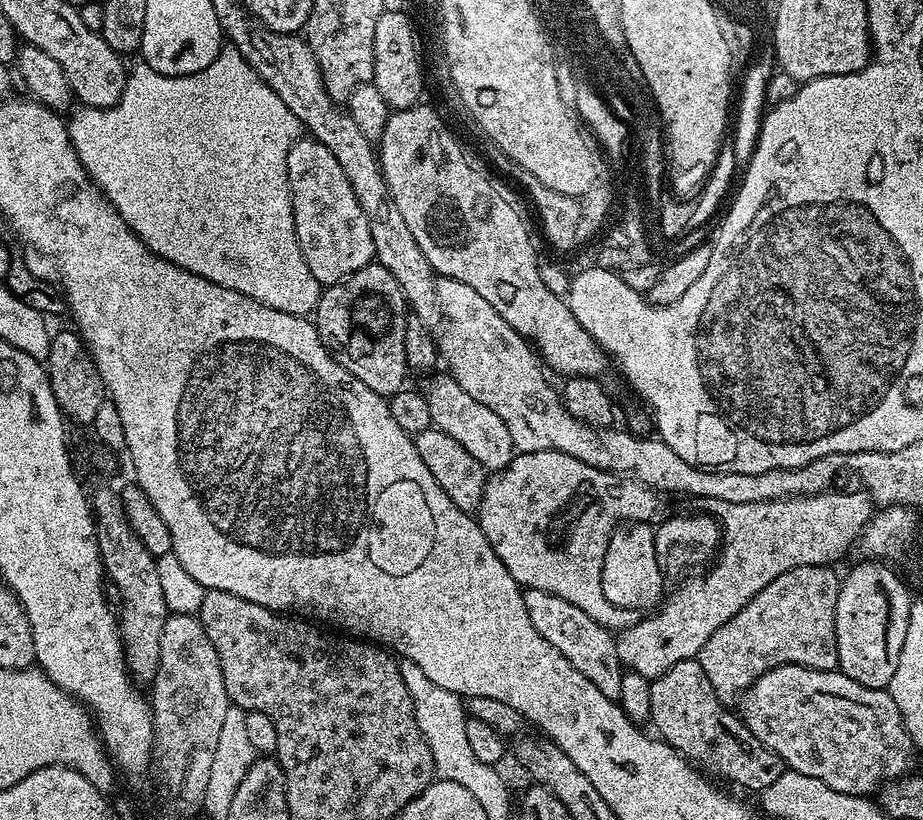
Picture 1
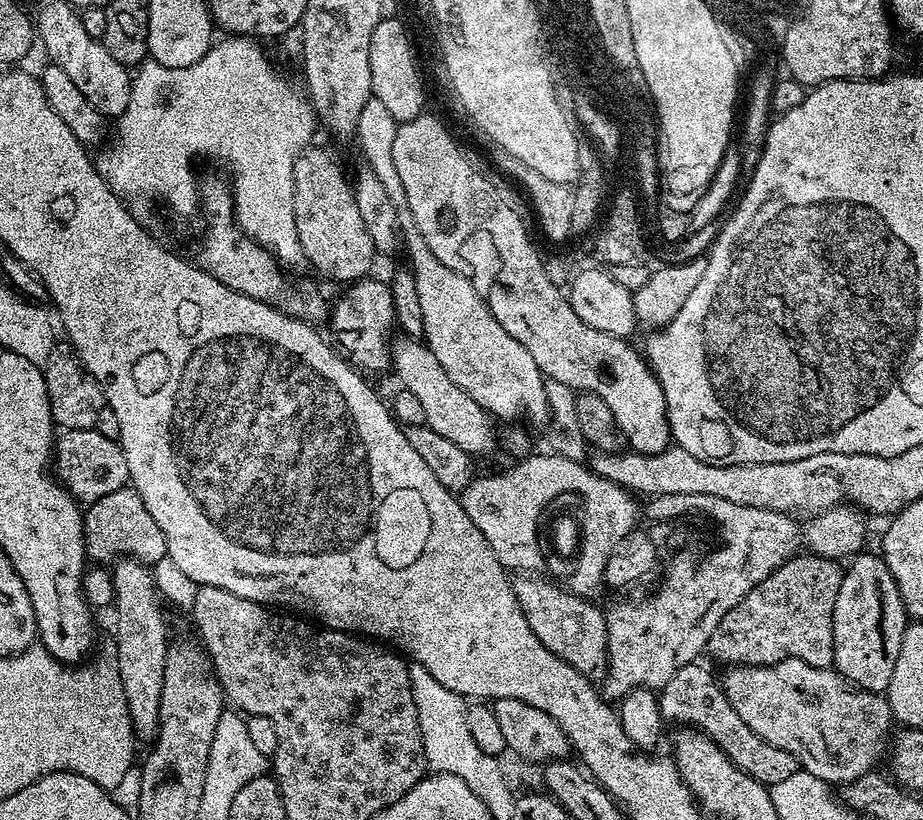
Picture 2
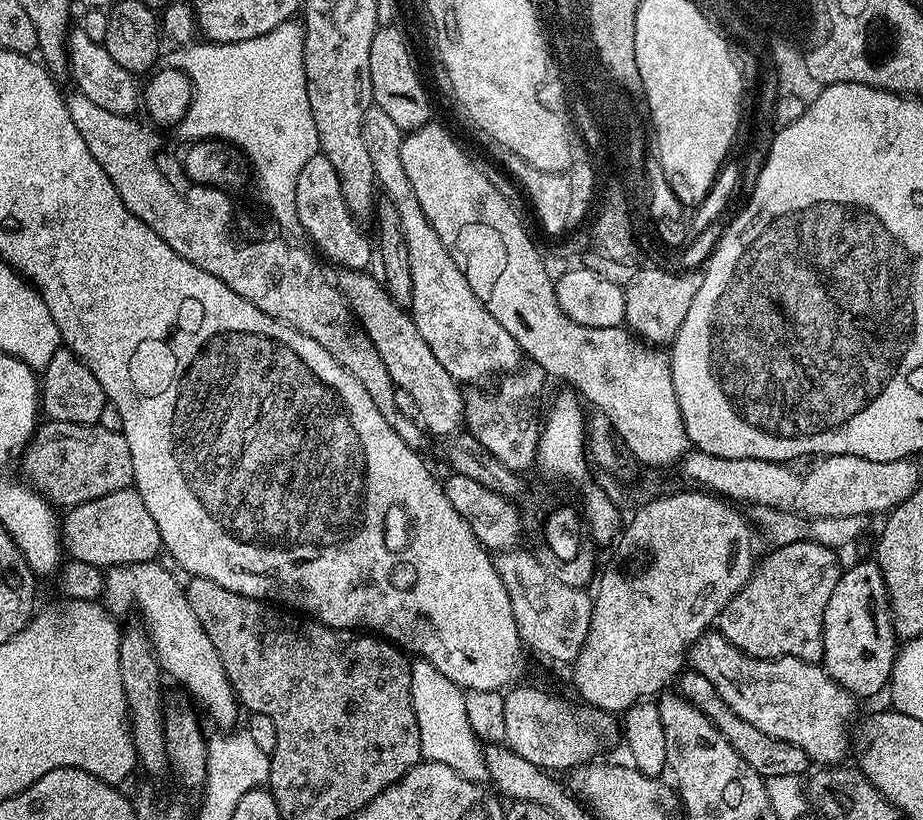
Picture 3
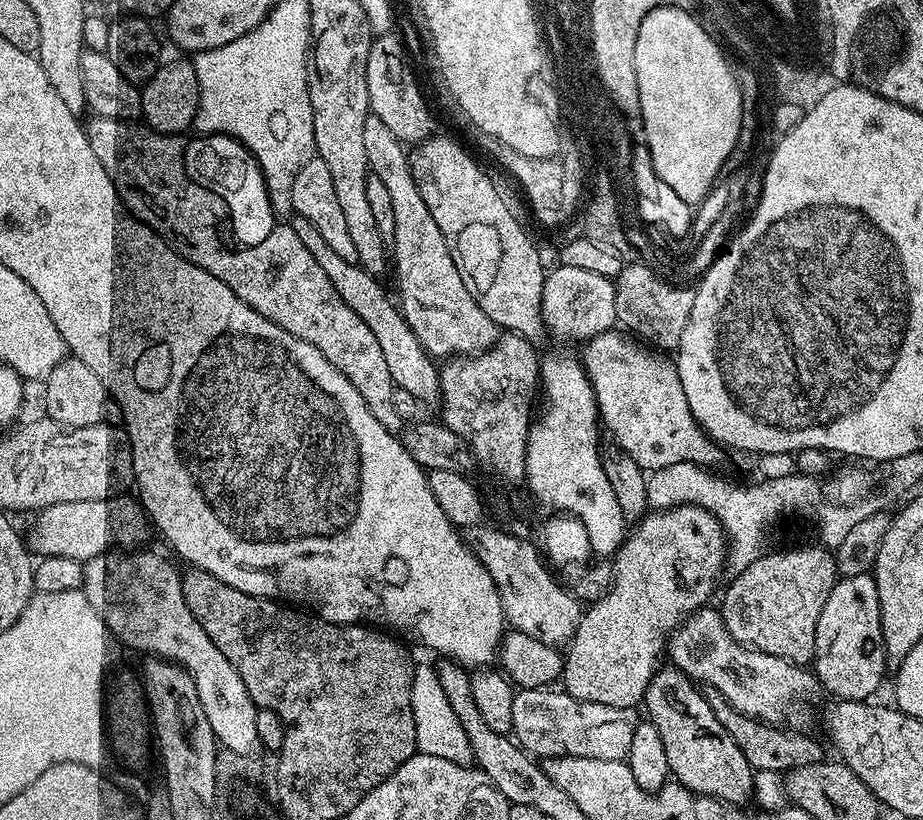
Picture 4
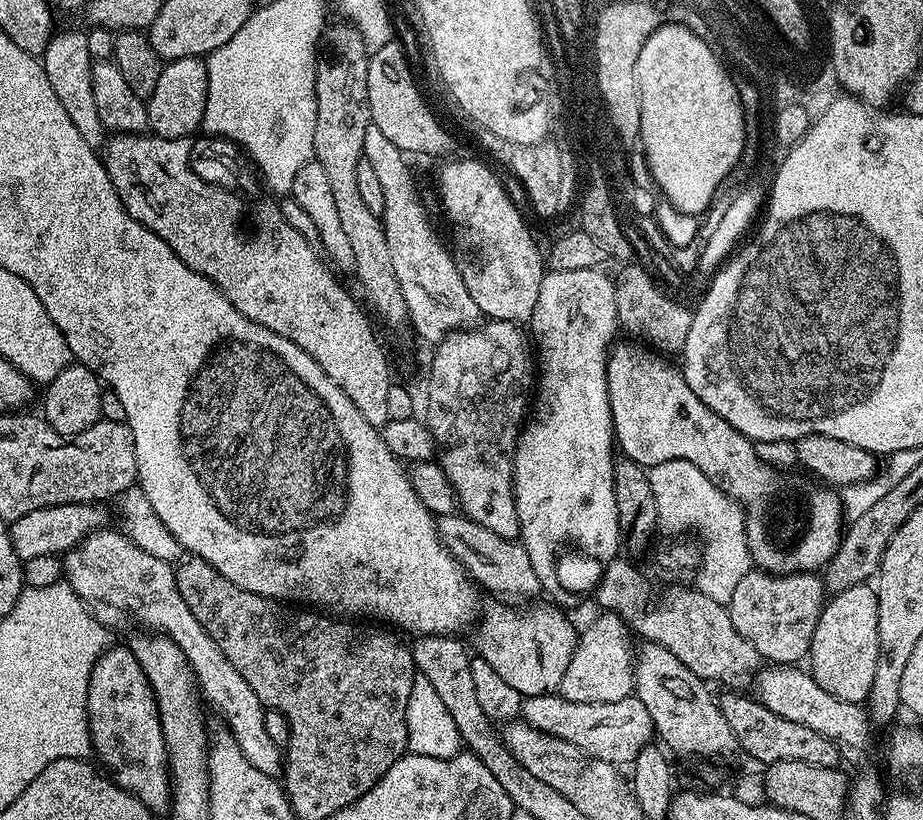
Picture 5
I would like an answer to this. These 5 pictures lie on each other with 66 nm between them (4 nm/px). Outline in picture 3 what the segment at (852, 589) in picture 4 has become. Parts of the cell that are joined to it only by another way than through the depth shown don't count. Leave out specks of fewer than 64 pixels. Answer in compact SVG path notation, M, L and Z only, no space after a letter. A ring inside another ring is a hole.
M871 559L853 568L845 567L838 578L838 586L834 586L834 594L830 594L830 603L826 605L823 668L828 671L830 678L834 678L834 682L841 684L853 696L876 696L883 688L885 691L889 687L897 651L898 637L892 629L892 608L888 605L888 591L882 570Z

